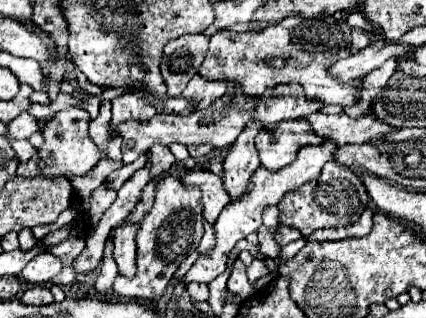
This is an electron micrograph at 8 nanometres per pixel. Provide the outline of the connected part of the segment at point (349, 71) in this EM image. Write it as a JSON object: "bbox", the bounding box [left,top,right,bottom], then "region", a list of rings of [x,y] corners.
{"bbox":[329,38,409,82],"region":[[[383,38],[379,40],[373,40],[367,48],[359,50],[357,54],[345,58],[345,60],[339,60],[335,62],[329,72],[341,82],[351,82],[355,78],[361,78],[365,76],[367,72],[379,68],[383,62],[387,62],[389,58],[395,58],[395,60],[401,60],[409,54],[409,46],[401,46],[401,44],[383,44]]]}

